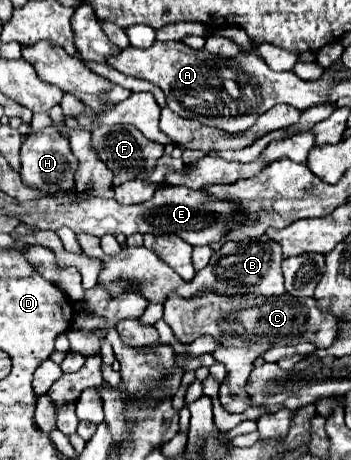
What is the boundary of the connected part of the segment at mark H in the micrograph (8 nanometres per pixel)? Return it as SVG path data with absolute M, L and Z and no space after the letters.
M54 125L46 127L38 133L30 133L26 137L26 141L22 143L22 169L20 169L20 175L22 175L22 181L30 187L38 187L42 191L72 189L76 169L78 169L78 159L70 151L70 143L64 135L60 135L56 131Z

